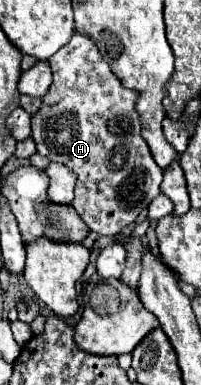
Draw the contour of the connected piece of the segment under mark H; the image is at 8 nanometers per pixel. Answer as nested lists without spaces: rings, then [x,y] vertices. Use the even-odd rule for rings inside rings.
[[[74,33],[72,39],[48,59],[54,81],[44,95],[42,109],[32,117],[32,137],[38,153],[64,163],[78,175],[72,207],[90,231],[116,235],[134,223],[142,209],[160,193],[162,169],[154,163],[148,143],[142,139],[136,111],[138,93],[126,89],[102,59],[96,43]],[[124,147],[124,165],[114,169],[114,149]]]

